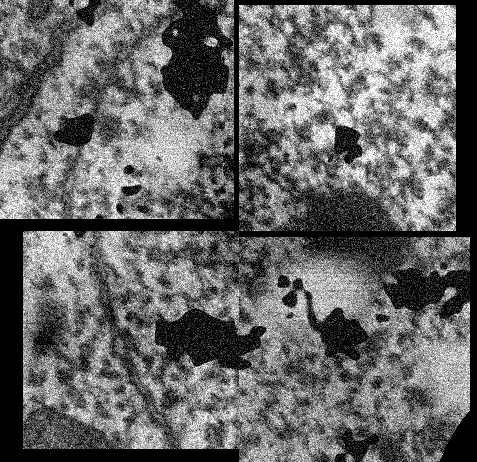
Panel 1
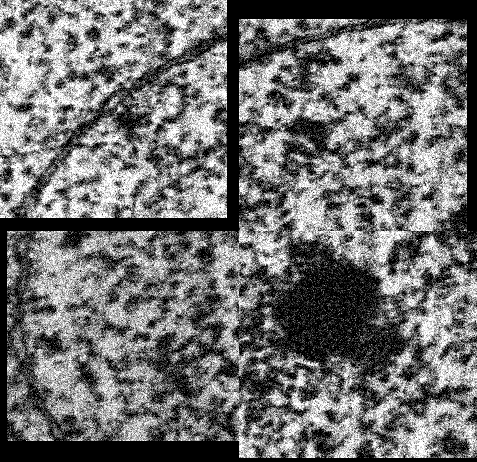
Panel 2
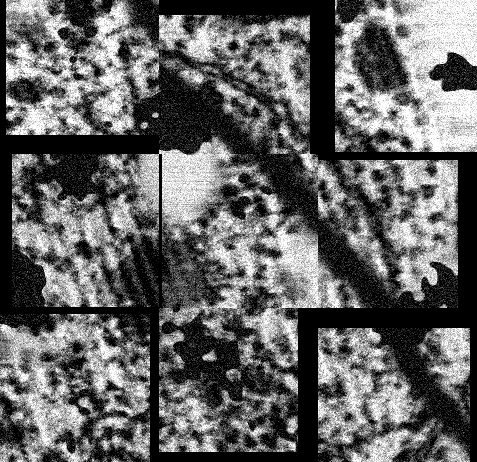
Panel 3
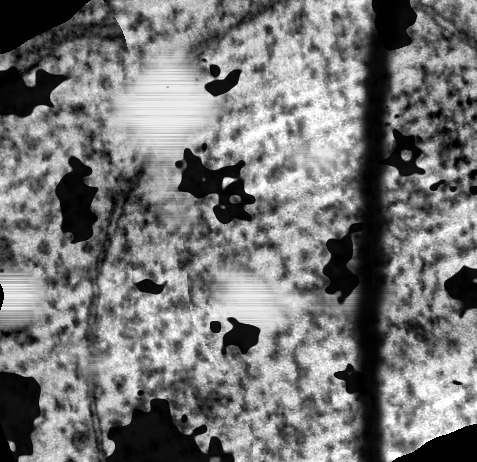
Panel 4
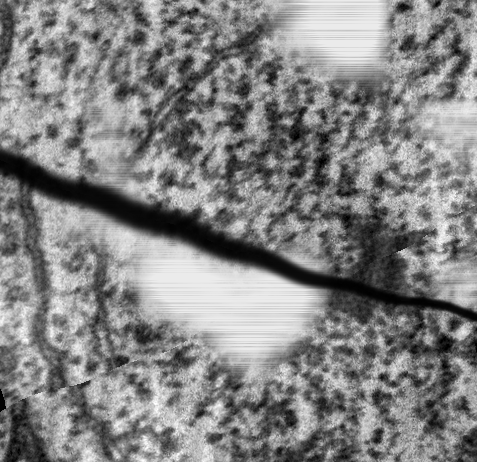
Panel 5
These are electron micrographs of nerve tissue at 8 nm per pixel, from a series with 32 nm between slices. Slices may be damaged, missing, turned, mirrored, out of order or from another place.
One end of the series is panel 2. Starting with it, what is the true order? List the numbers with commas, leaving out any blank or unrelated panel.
2, 5, 4, 1, 3

